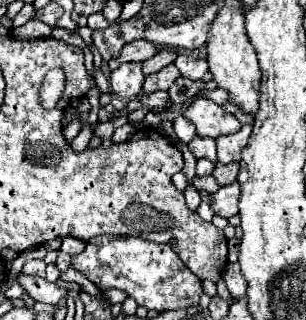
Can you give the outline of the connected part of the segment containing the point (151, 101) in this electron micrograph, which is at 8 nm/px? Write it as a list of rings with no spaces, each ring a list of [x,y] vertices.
[[[155,91],[151,95],[143,93],[139,95],[139,101],[149,107],[149,109],[159,109],[159,107],[167,107],[169,105],[169,93],[167,91]]]

